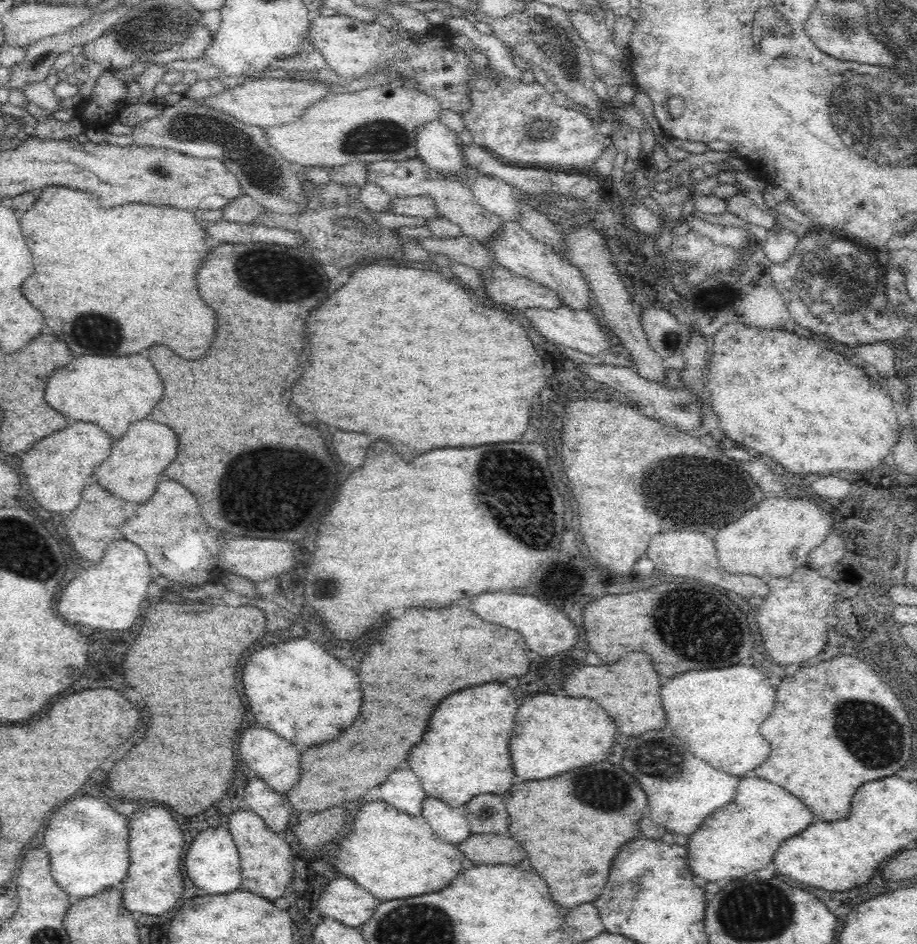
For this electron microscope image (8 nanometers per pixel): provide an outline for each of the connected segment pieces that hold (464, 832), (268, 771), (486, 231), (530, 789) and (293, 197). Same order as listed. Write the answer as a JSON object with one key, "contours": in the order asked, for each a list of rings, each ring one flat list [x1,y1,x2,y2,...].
{"contours":[[[427,797,422,802,421,814,431,829,444,841,458,844,471,835,464,806,450,806,446,802]],[[248,728,240,736,240,756,242,760,256,772,268,786,276,792,283,794,290,790,300,777,300,764,298,764,298,750,288,740,280,738,272,730,266,728]],[[411,158,410,160,394,161,381,160,364,164,366,168,366,181,374,183,391,197,424,196,432,198,436,209,442,217,446,217,454,224,457,224,464,235,475,238,482,245,490,243,498,232,502,232,503,219,492,212,487,212,476,198,472,191,461,185,459,181,446,176,429,168,421,158]],[[610,762,590,764,586,768,576,768,546,780,528,780,512,786,502,795,510,814,512,838,528,852,532,866,548,882,554,900,568,909,576,904,596,900,596,896,602,894,612,858,622,844,642,836,638,834,641,832,640,818,648,813,648,799,640,784,634,780,634,776,626,774,622,768]],[[175,104,164,106,160,116,138,123,132,130,131,135,136,146,158,146,198,158,217,158,221,160,226,168,236,175,243,194,254,198,258,204,261,204,268,211,295,215,307,209,308,199,305,190,303,190,304,180,300,177,297,167,286,160,276,148,272,148,268,144,266,130,260,126,240,122,237,118,208,106,199,104,181,107]]]}

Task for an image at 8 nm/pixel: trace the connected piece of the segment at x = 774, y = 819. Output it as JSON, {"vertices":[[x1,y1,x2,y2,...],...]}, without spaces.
{"vertices":[[758,777,739,778,732,802,707,816,685,845,688,866,694,876,706,882,722,878,738,878,742,874,764,868,772,862,778,846,812,824,813,814,798,798,784,788]]}

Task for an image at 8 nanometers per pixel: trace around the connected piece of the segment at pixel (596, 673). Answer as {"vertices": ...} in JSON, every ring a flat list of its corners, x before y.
{"vertices":[[628,652,614,664,582,666,564,678,564,690,568,696,588,696,596,700,616,722,618,732,626,738,638,736,648,730,662,730,666,714,660,704,660,676,656,674,652,660,644,652]]}

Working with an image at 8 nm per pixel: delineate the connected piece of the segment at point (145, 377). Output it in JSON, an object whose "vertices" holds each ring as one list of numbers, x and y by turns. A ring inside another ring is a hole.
{"vertices":[[140,354,134,356,80,356,52,372,46,386,46,403,60,414,94,422,110,436,124,436,128,426,144,418,162,398,162,380,152,362]]}

